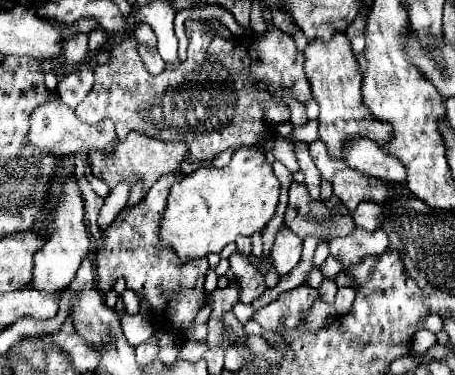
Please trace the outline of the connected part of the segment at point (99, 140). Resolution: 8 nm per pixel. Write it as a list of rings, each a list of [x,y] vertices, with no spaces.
[[[53,95],[49,101],[39,105],[39,109],[35,109],[31,113],[29,123],[31,123],[31,129],[27,133],[25,145],[31,149],[39,149],[43,153],[51,153],[51,155],[69,155],[69,153],[77,153],[81,149],[111,151],[117,141],[115,126],[110,119],[105,119],[102,127],[83,123],[75,117],[75,109],[71,109],[69,105],[59,101],[59,95]]]

